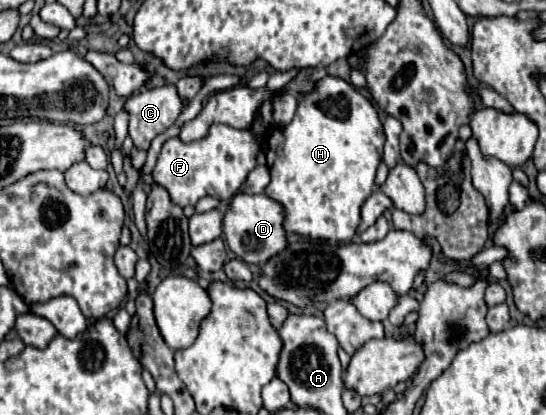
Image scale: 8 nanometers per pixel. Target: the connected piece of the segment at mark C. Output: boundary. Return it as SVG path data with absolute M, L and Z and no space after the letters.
M164 84L130 96L124 108L130 112L128 134L134 146L138 150L148 150L150 142L176 122L186 104L180 94L176 94L174 84Z

